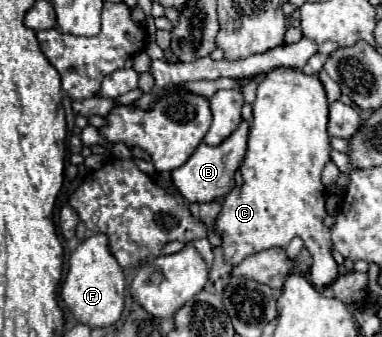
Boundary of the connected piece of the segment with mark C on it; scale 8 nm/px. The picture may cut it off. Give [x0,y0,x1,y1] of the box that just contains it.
[214,69,338,289]

